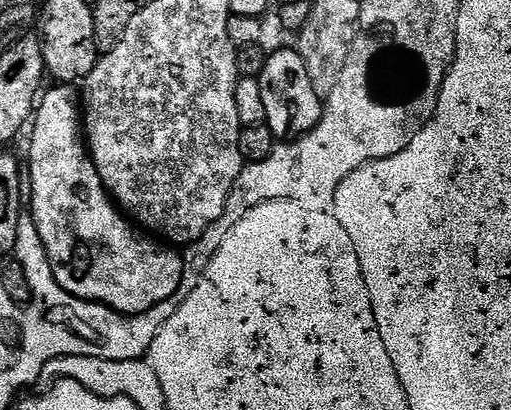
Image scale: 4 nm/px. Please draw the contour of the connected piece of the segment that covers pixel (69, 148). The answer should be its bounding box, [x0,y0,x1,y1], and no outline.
[27,86,186,315]

